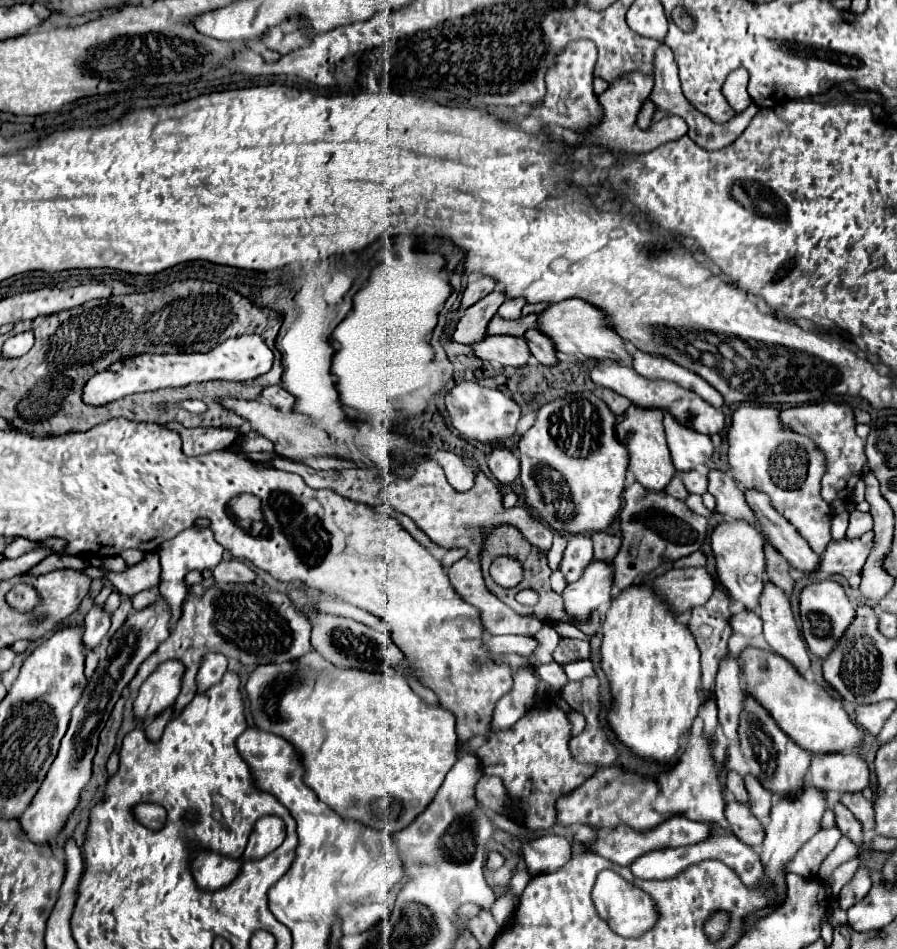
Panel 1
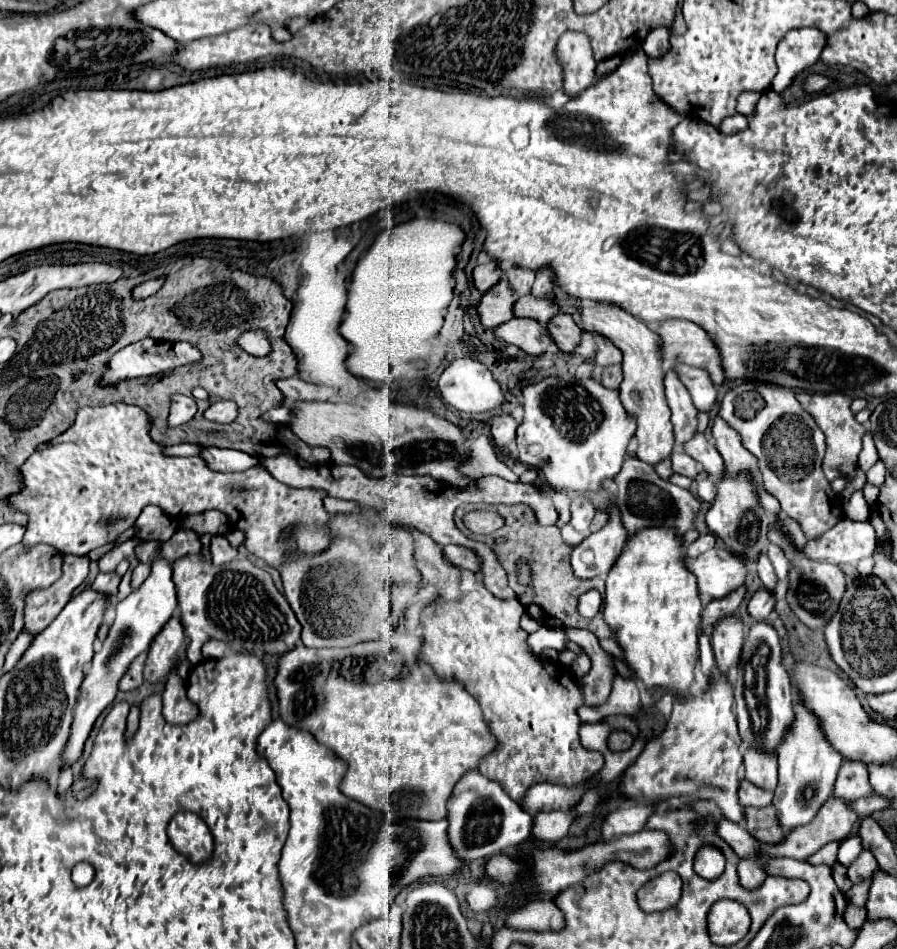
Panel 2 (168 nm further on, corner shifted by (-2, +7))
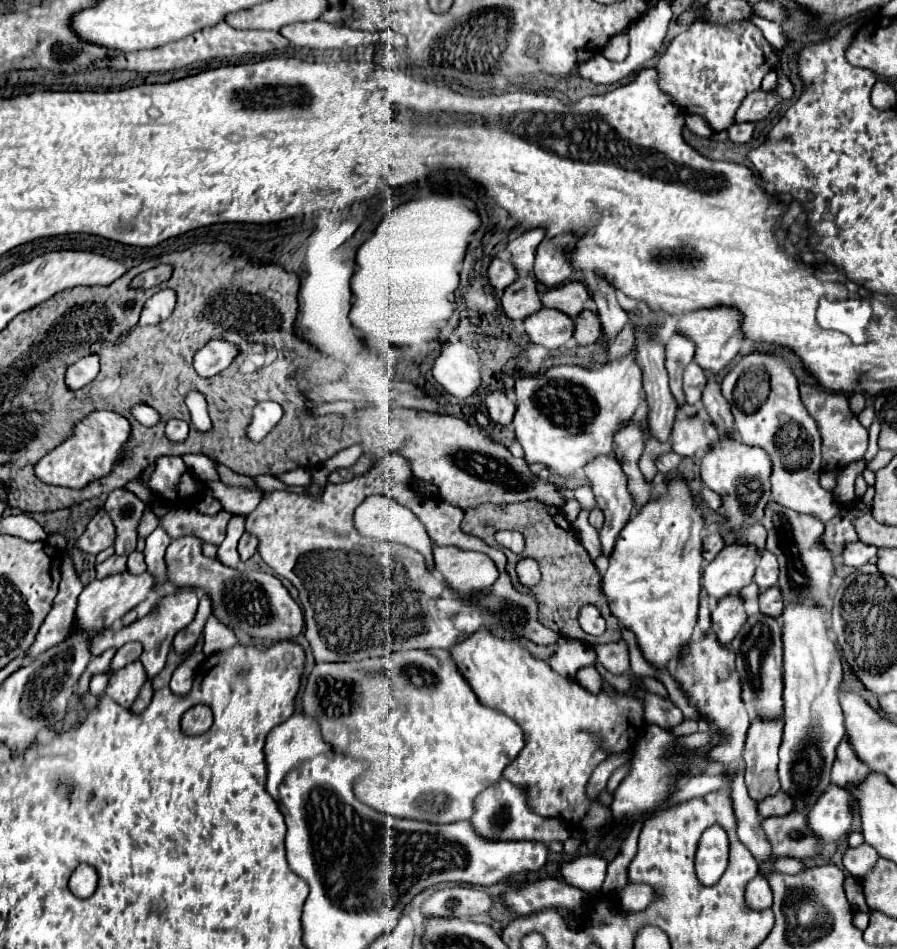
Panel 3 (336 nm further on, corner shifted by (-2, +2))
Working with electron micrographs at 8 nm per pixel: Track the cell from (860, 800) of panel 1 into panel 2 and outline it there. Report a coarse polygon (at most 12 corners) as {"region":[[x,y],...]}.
{"region":[[845,760],[833,788],[837,798],[871,796],[867,766]]}

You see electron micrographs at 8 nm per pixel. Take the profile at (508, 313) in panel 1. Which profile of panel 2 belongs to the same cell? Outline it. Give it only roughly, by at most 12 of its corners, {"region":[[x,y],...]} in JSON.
{"region":[[511,266],[507,280],[517,294],[529,294],[535,272]]}

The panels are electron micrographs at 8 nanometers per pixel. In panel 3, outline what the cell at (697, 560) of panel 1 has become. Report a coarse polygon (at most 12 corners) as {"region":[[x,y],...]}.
{"region":[[719,533],[703,539],[703,559],[711,561],[721,549]]}

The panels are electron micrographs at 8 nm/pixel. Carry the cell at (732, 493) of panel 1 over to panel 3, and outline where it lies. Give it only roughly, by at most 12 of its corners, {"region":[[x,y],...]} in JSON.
{"region":[[703,411],[677,419],[671,445],[681,457],[703,457],[719,433]]}

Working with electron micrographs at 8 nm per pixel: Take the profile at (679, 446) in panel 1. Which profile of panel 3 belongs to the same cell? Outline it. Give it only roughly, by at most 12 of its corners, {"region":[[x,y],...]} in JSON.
{"region":[[673,335],[667,343],[669,387],[677,405],[685,405],[683,371],[695,345]]}

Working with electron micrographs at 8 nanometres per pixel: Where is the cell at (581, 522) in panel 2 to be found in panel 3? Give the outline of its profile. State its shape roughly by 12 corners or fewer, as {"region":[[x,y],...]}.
{"region":[[589,485],[577,487],[575,499],[581,511],[597,507]]}

